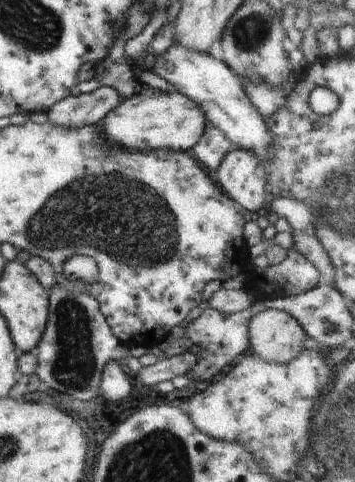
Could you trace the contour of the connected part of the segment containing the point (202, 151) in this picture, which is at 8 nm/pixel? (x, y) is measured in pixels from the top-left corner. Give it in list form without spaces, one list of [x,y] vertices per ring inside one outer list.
[[[211,123],[205,126],[205,134],[201,136],[199,142],[192,148],[195,159],[209,170],[217,170],[223,156],[231,150],[235,150],[231,140],[217,126]]]

